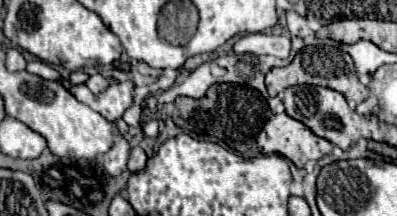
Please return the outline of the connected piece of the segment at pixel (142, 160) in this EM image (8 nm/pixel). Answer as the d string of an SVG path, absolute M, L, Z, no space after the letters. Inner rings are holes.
M134 147L134 149L132 149L132 153L130 153L128 171L130 171L130 173L144 171L144 169L146 169L146 163L148 163L148 157L146 157L146 153L144 153L140 147Z

